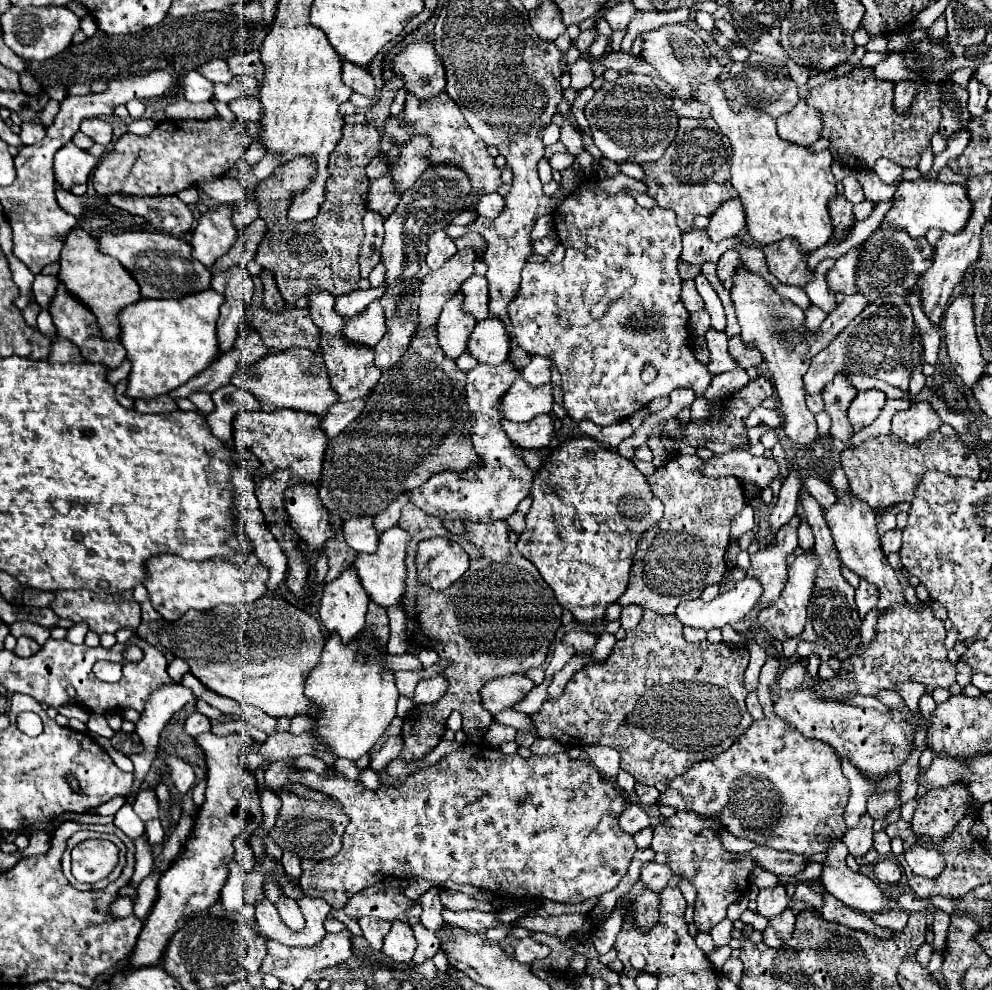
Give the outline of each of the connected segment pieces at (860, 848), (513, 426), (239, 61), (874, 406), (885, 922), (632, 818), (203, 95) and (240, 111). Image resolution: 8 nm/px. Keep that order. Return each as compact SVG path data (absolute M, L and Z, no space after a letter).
M866 812L860 818L860 824L842 836L842 842L848 846L854 858L862 858L872 848L872 832L874 832L872 824L874 824L874 818Z
M540 414L530 422L502 420L502 428L508 438L522 448L546 448L554 440L554 420L548 414Z
M258 50L236 54L236 56L232 56L228 62L230 62L230 68L232 68L234 74L252 74L252 76L256 76L258 80L264 78L266 66L262 64Z
M880 390L858 392L858 396L848 408L848 418L850 418L854 432L862 430L864 426L870 426L880 414L880 410L884 408L884 404L886 404L886 394Z
M894 908L894 910L888 910L888 912L882 912L882 914L874 914L870 916L876 924L884 926L884 928L890 928L892 932L900 932L906 928L906 922L908 922L908 912L906 910L900 910L900 908Z
M628 802L628 806L620 814L620 828L628 834L636 834L638 830L642 830L646 826L650 826L650 818L646 816L644 808L640 804Z
M188 72L184 78L184 94L186 100L190 102L204 102L212 98L212 90L214 84L210 84L210 80L204 80L204 76L200 72Z
M244 96L238 98L234 102L230 102L230 108L234 110L234 114L242 120L252 120L252 122L260 122L264 118L264 108L260 104L258 98L254 96Z

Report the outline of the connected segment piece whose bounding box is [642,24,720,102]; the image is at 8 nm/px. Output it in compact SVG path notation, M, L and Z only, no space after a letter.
M666 24L660 30L646 32L642 36L644 36L644 44L642 44L644 60L658 70L660 78L674 88L676 96L682 102L692 102L692 98L694 98L692 84L686 74L720 74L720 64L710 54L704 40L684 24Z

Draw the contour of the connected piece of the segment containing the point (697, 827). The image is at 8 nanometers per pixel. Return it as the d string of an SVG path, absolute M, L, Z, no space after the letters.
M676 812L664 824L654 828L652 850L664 852L668 856L668 868L674 874L684 876L696 888L696 902L694 902L694 924L700 932L710 932L720 920L726 918L726 908L742 898L748 888L748 880L752 870L756 868L756 860L750 856L738 856L728 852L722 842L720 834L724 832L724 824L718 816L700 816L696 812Z

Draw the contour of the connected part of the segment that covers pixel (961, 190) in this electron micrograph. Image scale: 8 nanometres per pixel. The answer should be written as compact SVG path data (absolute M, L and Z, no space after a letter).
M918 178L918 180L912 180L912 182L900 180L900 184L896 188L896 194L892 198L892 208L888 210L880 228L892 226L896 230L906 230L910 234L910 238L922 238L926 234L926 230L930 230L930 228L940 228L944 232L956 234L966 224L968 216L970 216L970 202L966 198L966 188L962 184L944 184L936 178Z

